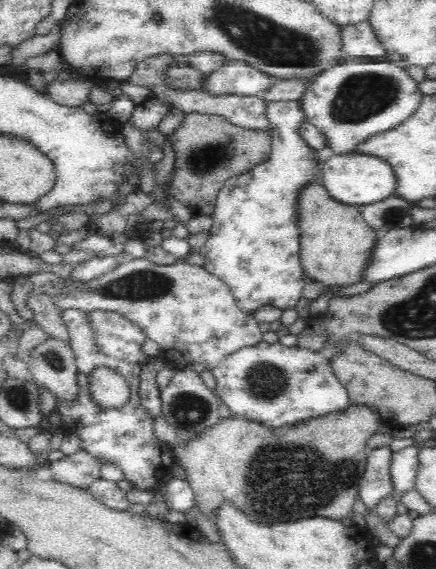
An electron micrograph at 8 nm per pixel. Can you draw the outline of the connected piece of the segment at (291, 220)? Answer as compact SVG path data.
M297 101L269 102L267 117L272 132L272 150L269 159L247 173L230 177L218 191L213 224L207 241L200 247L200 255L205 259L204 268L225 283L237 301L237 306L245 313L271 305L279 309L294 309L303 296L309 279L299 259L299 228L297 227L297 197L299 189L308 182L320 179L321 165L315 158L314 149L305 144L299 136L299 125L305 121L303 108Z

